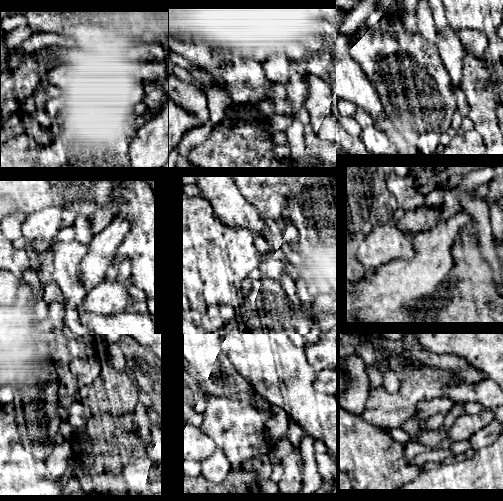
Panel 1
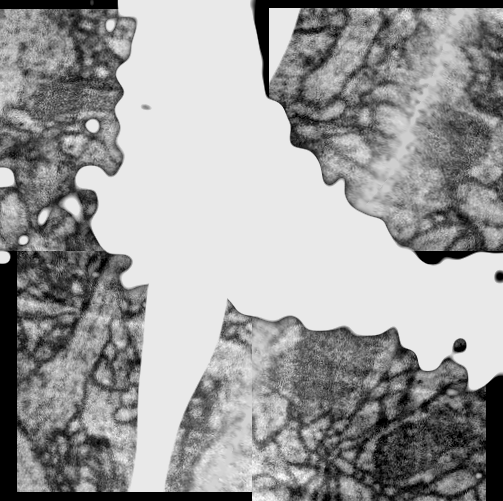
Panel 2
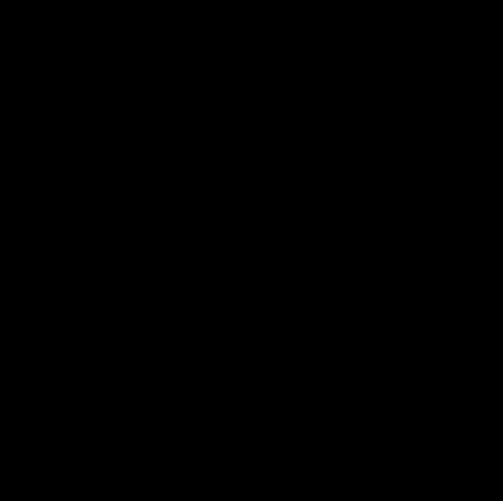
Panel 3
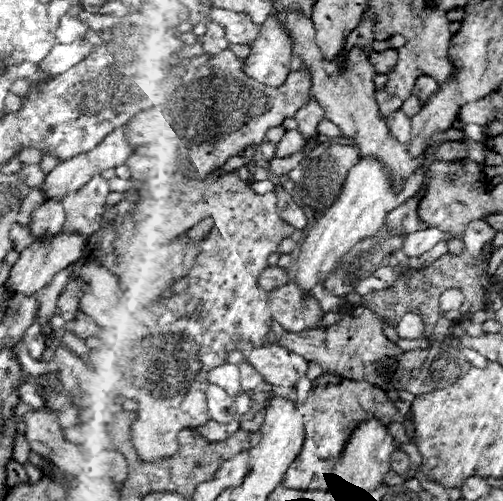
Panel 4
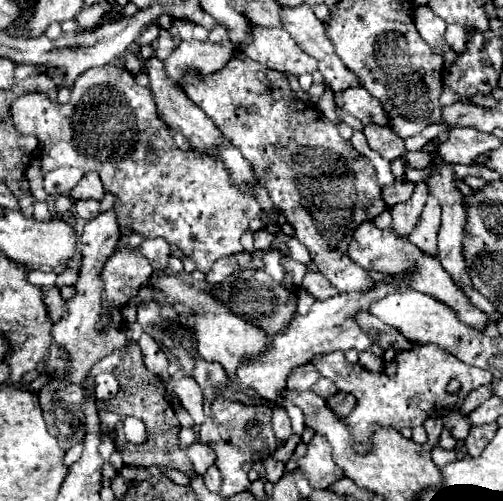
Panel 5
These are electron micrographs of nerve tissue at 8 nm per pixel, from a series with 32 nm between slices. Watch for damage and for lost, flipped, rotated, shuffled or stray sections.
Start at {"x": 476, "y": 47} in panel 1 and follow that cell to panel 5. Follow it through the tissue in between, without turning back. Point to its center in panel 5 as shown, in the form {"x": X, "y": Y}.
{"x": 456, "y": 35}

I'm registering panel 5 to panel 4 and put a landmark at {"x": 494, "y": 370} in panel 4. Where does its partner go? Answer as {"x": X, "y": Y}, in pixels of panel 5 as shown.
{"x": 62, "y": 470}

